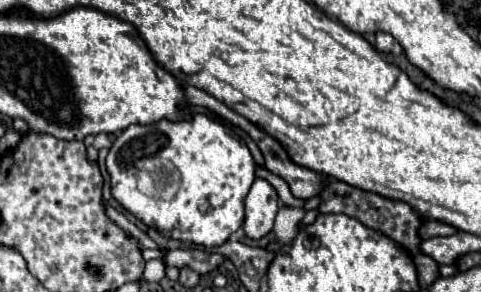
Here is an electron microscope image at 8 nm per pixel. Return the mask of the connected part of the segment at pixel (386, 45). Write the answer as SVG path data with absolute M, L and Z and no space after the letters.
M376 32L376 48L386 54L394 54L394 56L404 54L404 48L386 32Z

